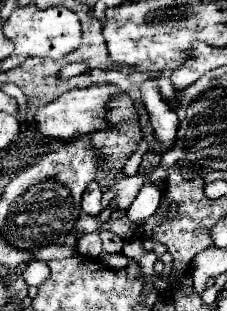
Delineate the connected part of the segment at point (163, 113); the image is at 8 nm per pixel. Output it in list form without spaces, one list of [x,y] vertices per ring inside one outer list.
[[[148,78],[142,84],[142,100],[144,106],[148,110],[150,122],[154,126],[154,134],[156,138],[166,146],[166,148],[174,148],[176,142],[176,132],[178,132],[178,116],[174,110],[168,108],[168,102],[162,100],[158,88],[156,88],[156,78]]]

